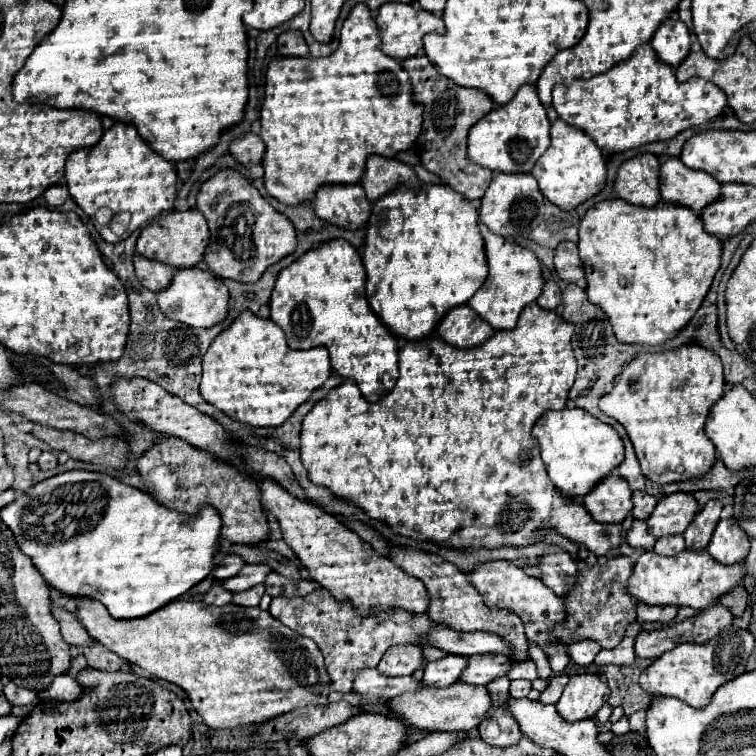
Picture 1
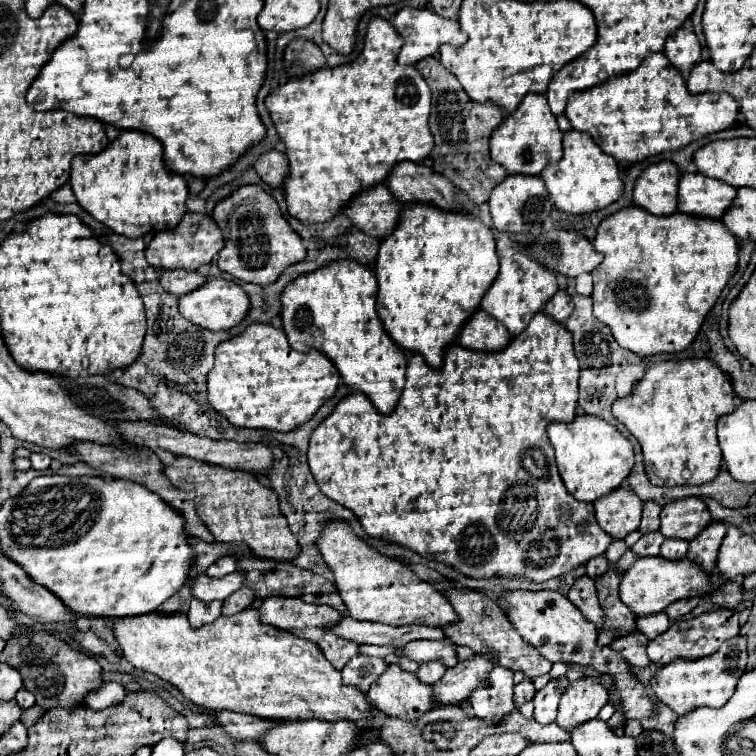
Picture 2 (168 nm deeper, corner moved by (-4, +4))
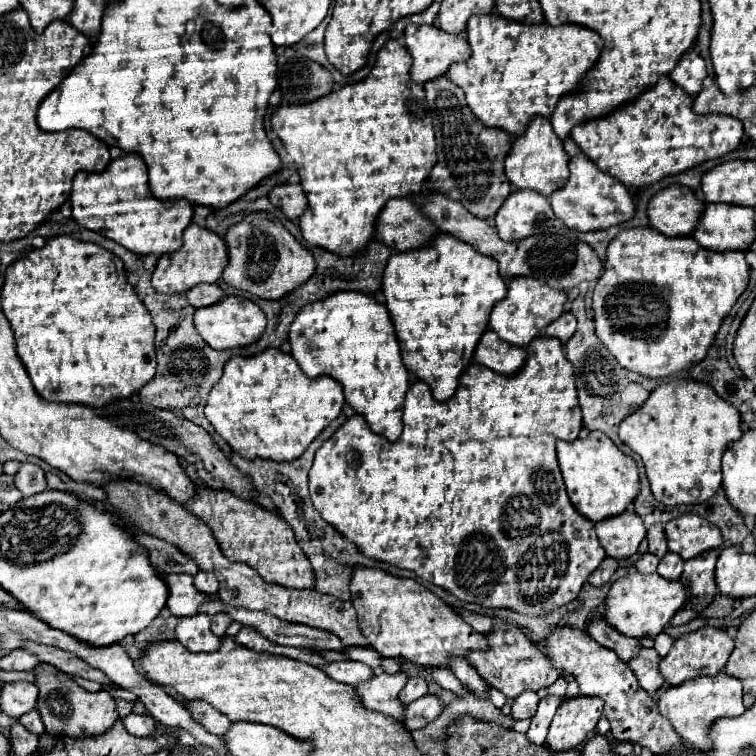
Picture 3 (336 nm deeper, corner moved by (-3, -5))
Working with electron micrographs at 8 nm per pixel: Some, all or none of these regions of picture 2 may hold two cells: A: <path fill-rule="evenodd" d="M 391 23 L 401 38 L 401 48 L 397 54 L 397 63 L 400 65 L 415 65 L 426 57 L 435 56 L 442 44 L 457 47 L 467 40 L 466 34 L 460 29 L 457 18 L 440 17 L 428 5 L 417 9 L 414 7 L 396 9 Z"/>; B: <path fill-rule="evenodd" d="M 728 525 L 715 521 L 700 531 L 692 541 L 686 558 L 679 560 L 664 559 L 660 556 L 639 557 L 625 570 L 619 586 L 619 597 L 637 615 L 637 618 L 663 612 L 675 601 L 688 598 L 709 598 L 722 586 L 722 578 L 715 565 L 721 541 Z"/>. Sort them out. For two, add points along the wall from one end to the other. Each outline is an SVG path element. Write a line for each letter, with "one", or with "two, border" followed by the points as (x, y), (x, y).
A: one
B: two, border (686, 558), (696, 562), (705, 570), (715, 571)

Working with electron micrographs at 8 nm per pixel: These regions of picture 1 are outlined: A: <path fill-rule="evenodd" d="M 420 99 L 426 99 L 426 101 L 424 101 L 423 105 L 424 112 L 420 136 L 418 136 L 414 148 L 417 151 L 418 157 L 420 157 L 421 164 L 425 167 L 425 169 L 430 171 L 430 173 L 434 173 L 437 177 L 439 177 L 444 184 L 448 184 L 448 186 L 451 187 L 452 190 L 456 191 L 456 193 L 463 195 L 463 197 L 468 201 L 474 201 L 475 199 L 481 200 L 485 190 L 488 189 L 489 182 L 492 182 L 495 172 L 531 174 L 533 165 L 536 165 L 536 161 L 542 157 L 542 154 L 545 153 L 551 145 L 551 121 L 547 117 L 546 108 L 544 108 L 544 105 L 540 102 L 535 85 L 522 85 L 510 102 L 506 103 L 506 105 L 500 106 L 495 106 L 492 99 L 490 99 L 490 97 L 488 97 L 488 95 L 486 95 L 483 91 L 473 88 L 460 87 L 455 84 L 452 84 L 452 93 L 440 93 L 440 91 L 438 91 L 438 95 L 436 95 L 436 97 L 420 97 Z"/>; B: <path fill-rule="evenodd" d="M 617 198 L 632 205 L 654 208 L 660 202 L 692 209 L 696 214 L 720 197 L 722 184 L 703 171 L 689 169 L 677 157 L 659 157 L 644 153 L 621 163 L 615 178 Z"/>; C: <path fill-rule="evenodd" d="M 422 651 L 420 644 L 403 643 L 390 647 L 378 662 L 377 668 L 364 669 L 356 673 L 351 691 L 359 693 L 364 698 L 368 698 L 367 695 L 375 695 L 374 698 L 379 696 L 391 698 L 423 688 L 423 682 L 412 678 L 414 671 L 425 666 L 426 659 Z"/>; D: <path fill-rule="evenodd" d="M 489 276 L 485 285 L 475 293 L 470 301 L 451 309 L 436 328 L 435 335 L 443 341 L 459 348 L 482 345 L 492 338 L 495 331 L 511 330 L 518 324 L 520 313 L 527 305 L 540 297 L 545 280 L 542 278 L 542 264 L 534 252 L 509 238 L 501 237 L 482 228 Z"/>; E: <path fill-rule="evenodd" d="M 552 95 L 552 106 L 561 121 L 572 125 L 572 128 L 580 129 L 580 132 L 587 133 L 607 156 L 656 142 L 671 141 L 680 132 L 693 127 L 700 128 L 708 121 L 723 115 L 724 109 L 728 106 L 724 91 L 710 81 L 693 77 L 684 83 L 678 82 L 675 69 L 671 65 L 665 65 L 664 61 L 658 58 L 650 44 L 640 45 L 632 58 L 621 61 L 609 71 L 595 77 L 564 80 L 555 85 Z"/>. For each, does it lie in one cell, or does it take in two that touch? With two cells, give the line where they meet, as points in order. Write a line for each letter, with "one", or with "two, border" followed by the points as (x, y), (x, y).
A: two, border (495, 107), (478, 120), (468, 131), (466, 148), (467, 156), (473, 162), (494, 172)
B: two, border (661, 157), (658, 177), (662, 201)
C: two, border (377, 668), (379, 672), (391, 676), (411, 676)
D: two, border (467, 303), (481, 316), (495, 330)
E: one

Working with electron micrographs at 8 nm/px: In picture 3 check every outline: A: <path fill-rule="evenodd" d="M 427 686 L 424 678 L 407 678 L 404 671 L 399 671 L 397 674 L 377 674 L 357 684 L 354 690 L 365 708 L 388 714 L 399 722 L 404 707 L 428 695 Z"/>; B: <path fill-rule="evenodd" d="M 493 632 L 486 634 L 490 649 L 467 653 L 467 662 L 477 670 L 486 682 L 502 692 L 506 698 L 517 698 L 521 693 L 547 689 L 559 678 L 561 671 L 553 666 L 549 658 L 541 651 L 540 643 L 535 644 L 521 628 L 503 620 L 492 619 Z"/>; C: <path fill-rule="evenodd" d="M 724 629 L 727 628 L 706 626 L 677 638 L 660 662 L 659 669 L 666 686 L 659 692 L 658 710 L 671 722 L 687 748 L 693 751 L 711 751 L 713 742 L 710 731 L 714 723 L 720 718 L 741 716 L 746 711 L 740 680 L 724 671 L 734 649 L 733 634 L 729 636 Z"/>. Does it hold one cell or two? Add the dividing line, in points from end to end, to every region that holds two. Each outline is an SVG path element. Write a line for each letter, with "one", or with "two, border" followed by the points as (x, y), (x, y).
A: two, border (408, 678), (398, 694), (398, 700), (404, 706)
B: one
C: two, border (723, 671), (721, 670), (714, 676), (703, 675), (687, 680), (679, 685), (666, 686)

